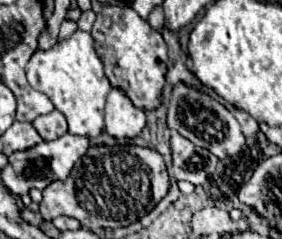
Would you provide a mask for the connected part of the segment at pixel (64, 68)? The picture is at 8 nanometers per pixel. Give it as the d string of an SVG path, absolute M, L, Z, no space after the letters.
M77 29L67 41L57 43L47 51L35 51L25 67L25 73L29 85L41 93L47 93L55 109L67 117L71 135L95 139L103 131L103 107L111 85L93 49L93 37L87 31Z

